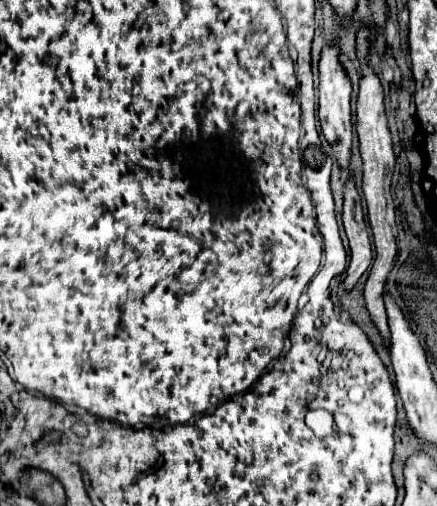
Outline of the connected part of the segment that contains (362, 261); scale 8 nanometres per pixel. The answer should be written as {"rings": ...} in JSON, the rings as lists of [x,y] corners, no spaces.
{"rings":[[[351,179],[345,183],[345,203],[343,203],[343,227],[349,239],[351,259],[343,277],[343,289],[351,291],[357,283],[357,279],[365,273],[365,269],[371,265],[371,243],[367,235],[367,225],[363,221],[363,209],[361,209],[361,197],[351,183]]]}

